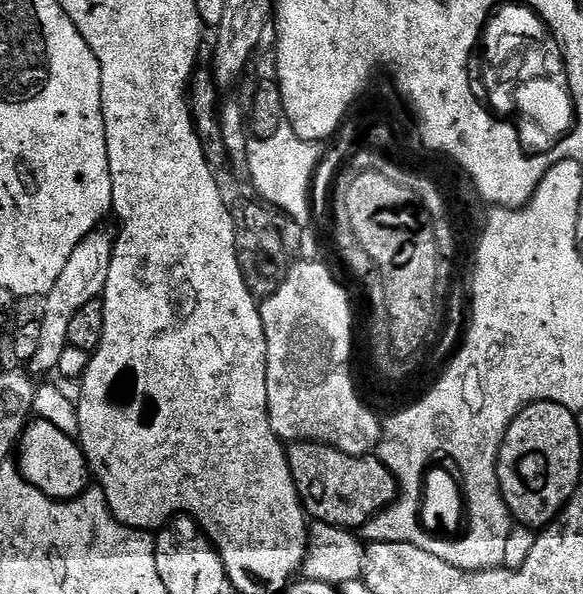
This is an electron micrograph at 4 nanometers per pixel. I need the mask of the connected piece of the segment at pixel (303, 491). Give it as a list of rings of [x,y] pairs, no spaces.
[[[299,441],[287,449],[288,473],[302,509],[314,522],[326,521],[338,527],[368,524],[393,497],[390,472],[382,464],[368,465],[367,462],[365,457],[352,457],[330,445],[312,441]]]

